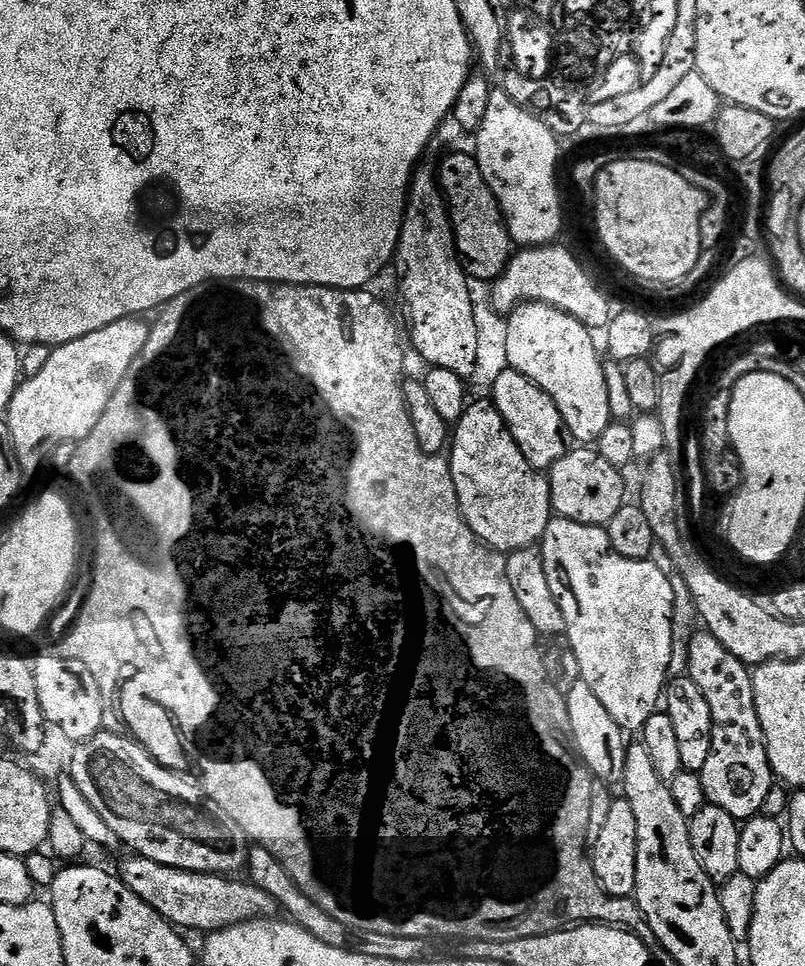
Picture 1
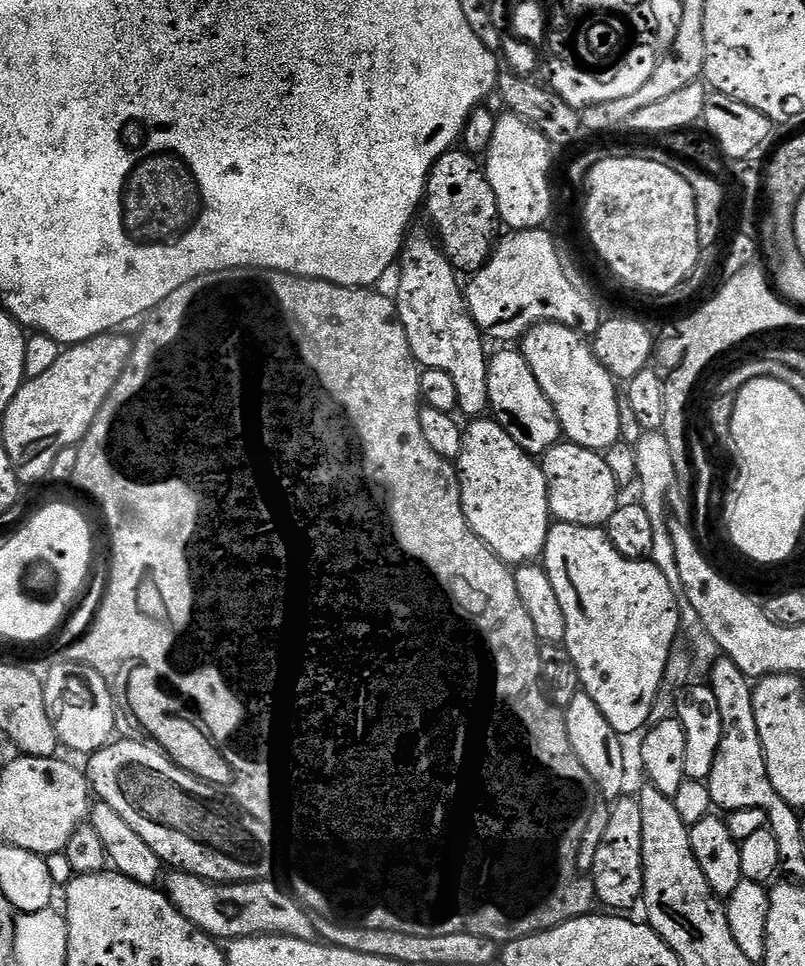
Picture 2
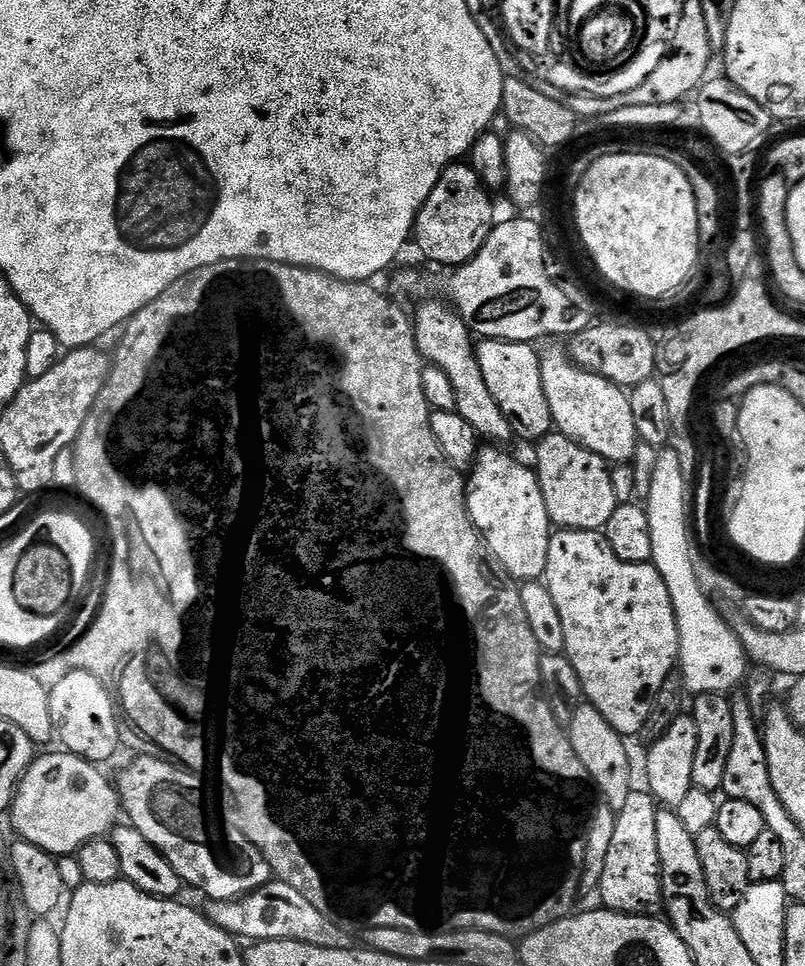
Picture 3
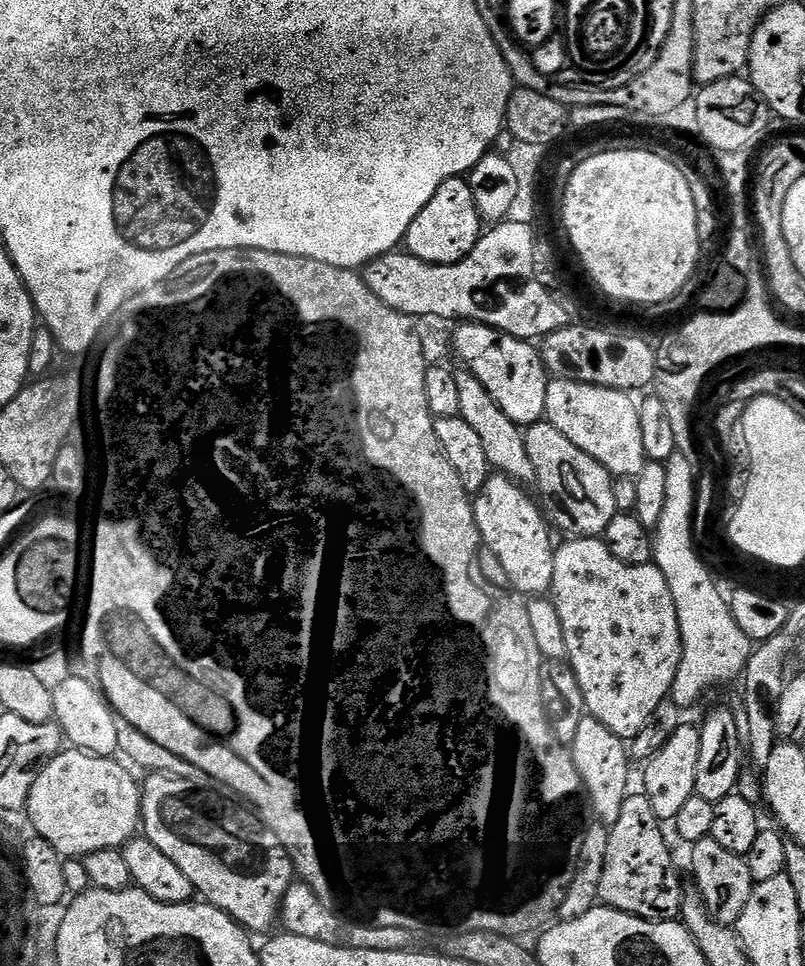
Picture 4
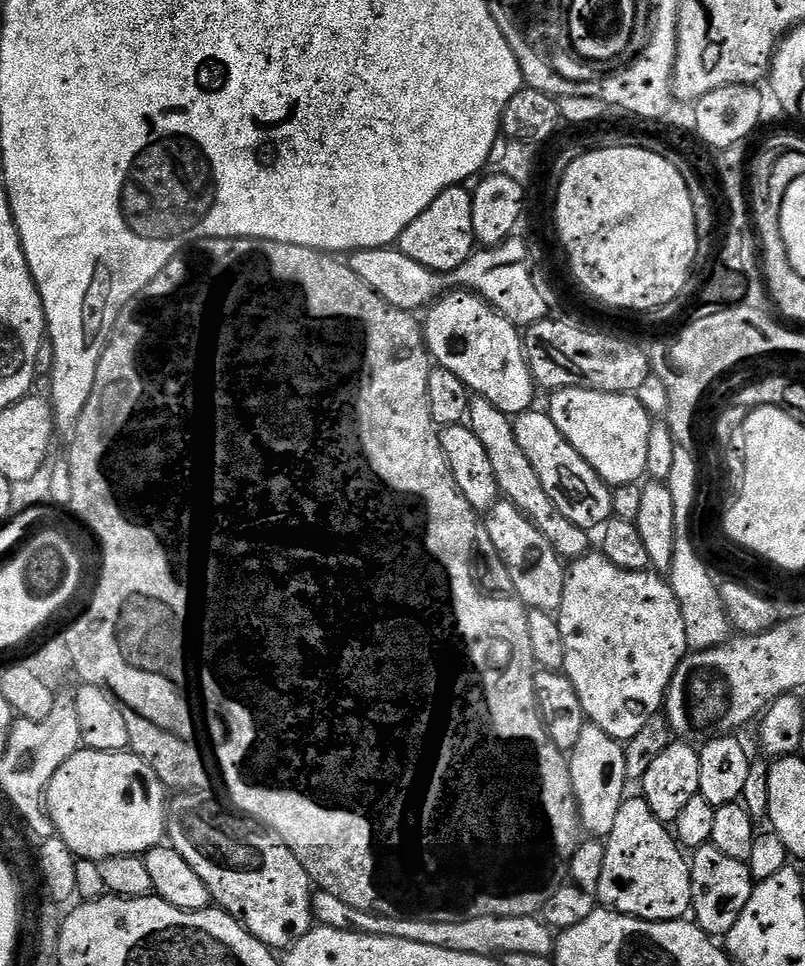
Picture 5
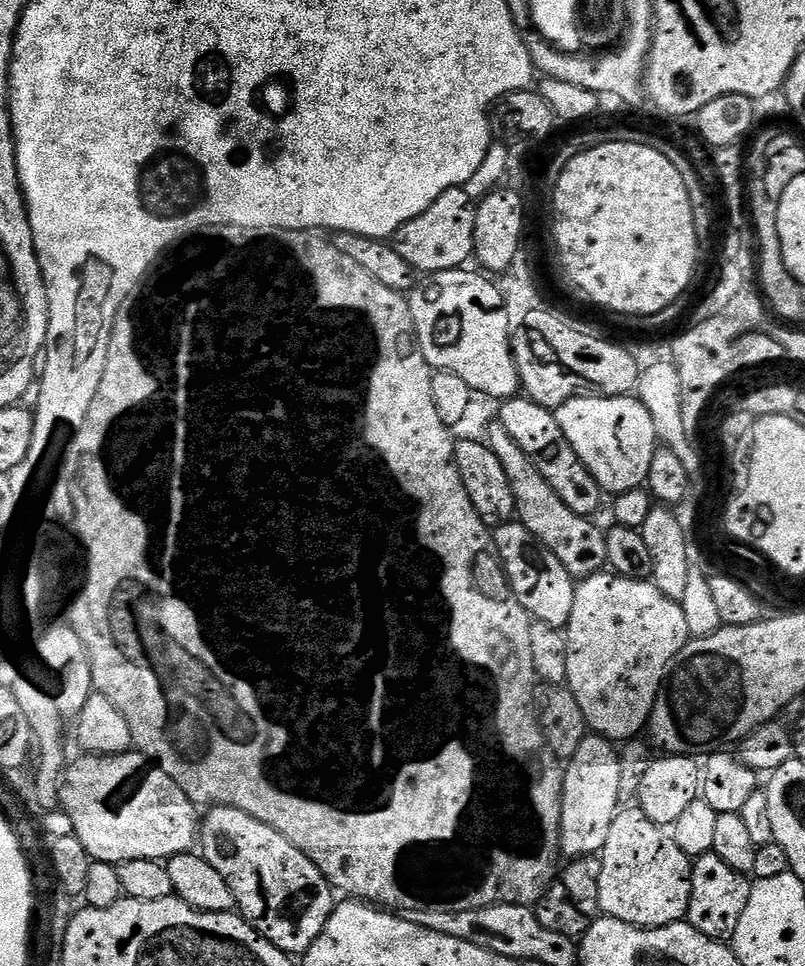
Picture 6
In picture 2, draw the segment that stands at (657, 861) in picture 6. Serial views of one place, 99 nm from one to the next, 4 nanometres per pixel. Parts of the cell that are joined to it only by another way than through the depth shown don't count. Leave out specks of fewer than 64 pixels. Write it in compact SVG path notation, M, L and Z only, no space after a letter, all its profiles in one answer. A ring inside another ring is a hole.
M625 794L610 807L610 823L598 854L594 854L594 866L590 879L596 891L597 901L608 910L628 910L632 903L644 894L644 863L642 862L642 806L635 795Z

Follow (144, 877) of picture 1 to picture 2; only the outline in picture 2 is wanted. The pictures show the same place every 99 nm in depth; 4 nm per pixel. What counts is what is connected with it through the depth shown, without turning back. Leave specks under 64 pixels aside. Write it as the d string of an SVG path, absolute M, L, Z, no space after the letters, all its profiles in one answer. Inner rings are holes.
M169 871L168 901L191 924L220 942L240 940L244 936L289 936L295 940L315 941L316 921L294 897L265 878L243 880L241 884L218 884L189 872Z

